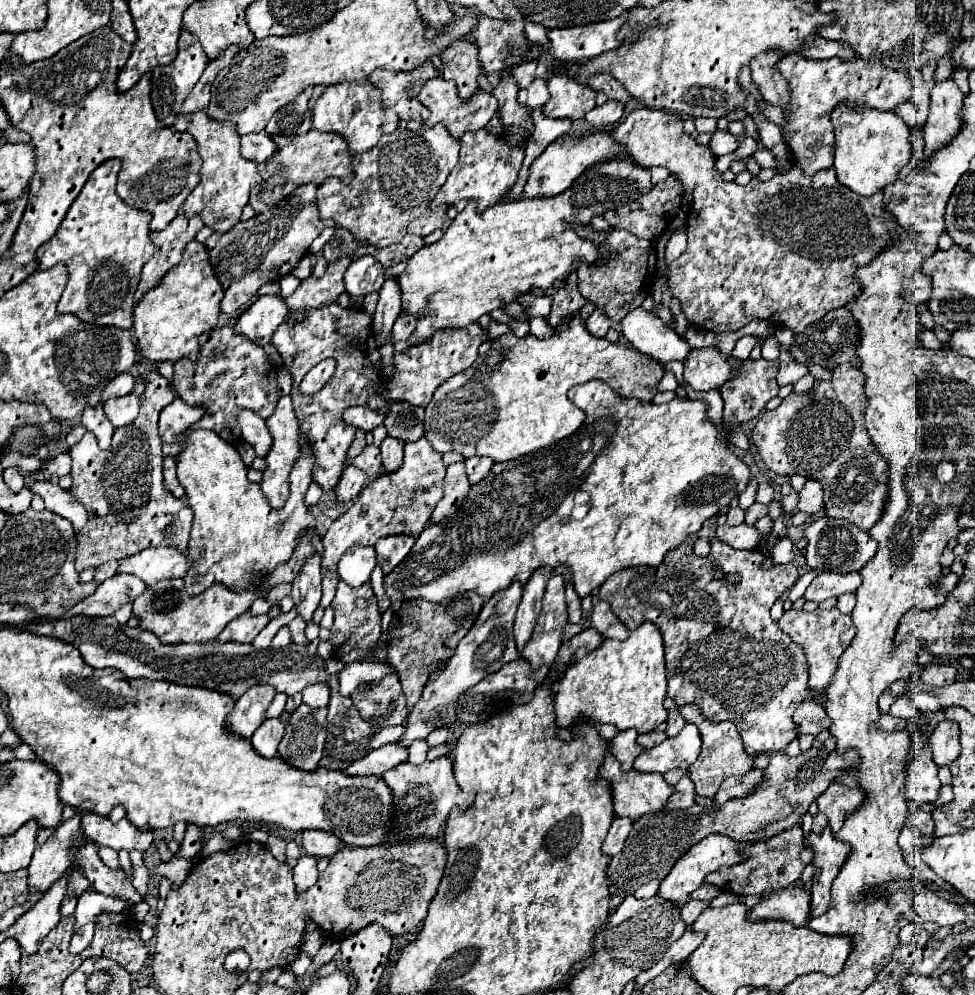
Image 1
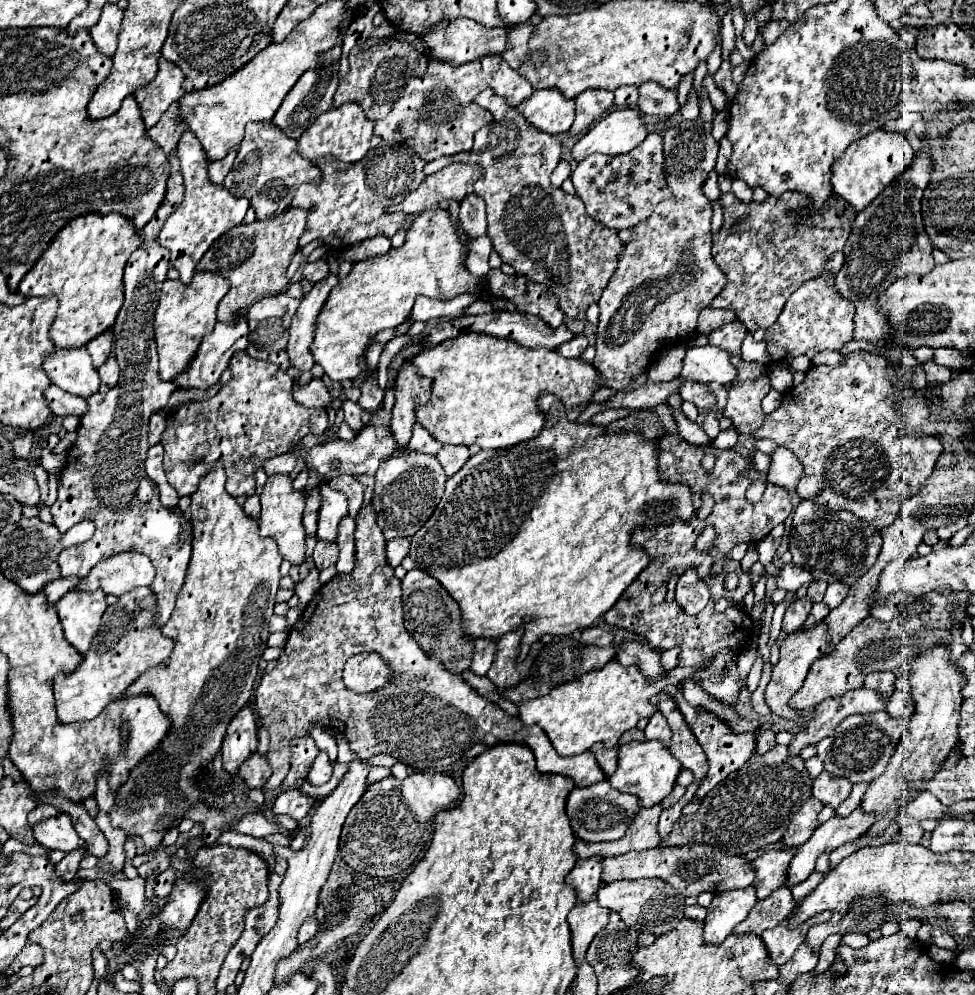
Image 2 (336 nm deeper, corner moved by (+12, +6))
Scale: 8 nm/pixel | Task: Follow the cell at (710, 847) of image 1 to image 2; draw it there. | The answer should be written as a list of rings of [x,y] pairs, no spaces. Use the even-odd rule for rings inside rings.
[[[618,880],[612,884],[604,884],[598,888],[598,904],[618,912],[620,920],[628,928],[636,932],[654,934],[656,938],[676,928],[680,918],[684,918],[684,908],[686,908],[684,896],[664,880]]]

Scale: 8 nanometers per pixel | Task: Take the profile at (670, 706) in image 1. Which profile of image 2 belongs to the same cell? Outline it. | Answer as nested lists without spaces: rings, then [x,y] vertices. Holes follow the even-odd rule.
[[[656,712],[656,714],[650,718],[644,734],[646,734],[646,740],[658,740],[662,746],[668,746],[670,728],[668,728],[668,724],[666,724],[666,720],[664,720],[664,716],[662,716],[660,712]]]

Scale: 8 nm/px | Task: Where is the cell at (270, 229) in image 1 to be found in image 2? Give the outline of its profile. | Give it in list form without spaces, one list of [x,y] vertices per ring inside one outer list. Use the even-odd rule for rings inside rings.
[[[288,208],[276,218],[268,218],[264,222],[256,220],[254,224],[240,224],[230,228],[212,248],[204,254],[204,260],[198,264],[198,272],[214,272],[226,280],[230,280],[230,292],[222,298],[218,308],[218,320],[222,324],[234,326],[240,318],[240,312],[246,310],[252,302],[264,296],[276,296],[286,290],[290,278],[286,270],[294,252],[298,250],[296,244],[304,232],[306,216],[300,208]]]

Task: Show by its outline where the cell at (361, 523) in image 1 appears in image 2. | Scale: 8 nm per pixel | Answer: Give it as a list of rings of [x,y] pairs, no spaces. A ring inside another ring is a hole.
[[[404,450],[382,462],[374,478],[376,478],[376,486],[374,486],[372,508],[376,512],[376,522],[382,528],[386,540],[400,536],[406,538],[414,536],[436,510],[444,494],[444,484],[448,480],[436,456],[420,454],[412,450]]]

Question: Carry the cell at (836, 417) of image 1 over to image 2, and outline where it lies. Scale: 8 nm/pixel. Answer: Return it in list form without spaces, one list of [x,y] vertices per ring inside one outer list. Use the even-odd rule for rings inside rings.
[[[852,352],[838,368],[812,366],[806,372],[806,380],[782,396],[782,404],[766,416],[764,424],[752,436],[770,438],[798,456],[804,472],[796,492],[802,500],[818,502],[830,510],[848,510],[862,522],[880,530],[892,524],[902,504],[918,492],[932,474],[934,462],[942,452],[938,436],[928,436],[906,426],[902,412],[896,410],[898,382],[894,382],[894,378],[896,376],[884,358],[868,352]]]

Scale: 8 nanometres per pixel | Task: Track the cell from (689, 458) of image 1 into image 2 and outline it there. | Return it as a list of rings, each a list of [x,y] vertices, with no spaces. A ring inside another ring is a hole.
[[[542,392],[538,396],[538,408],[546,414],[546,422],[544,422],[542,432],[536,438],[522,442],[518,446],[504,448],[504,450],[486,450],[486,452],[478,452],[476,456],[472,456],[460,468],[460,472],[456,472],[452,478],[448,478],[444,496],[442,496],[436,512],[430,516],[430,520],[424,524],[424,528],[420,528],[420,532],[416,532],[416,536],[410,538],[410,542],[412,542],[410,558],[416,562],[416,568],[434,576],[448,590],[448,594],[460,604],[464,634],[470,640],[476,640],[476,638],[500,640],[506,632],[518,630],[524,624],[526,628],[524,628],[524,634],[520,640],[522,652],[526,652],[536,640],[540,640],[542,634],[562,636],[562,634],[572,634],[578,628],[588,628],[594,624],[594,620],[598,616],[602,616],[604,612],[608,612],[614,606],[614,602],[620,598],[620,594],[634,582],[634,578],[650,562],[650,556],[646,552],[642,552],[630,544],[630,534],[636,526],[670,524],[670,520],[676,520],[676,518],[690,520],[690,516],[696,514],[696,510],[692,506],[692,496],[690,496],[690,490],[686,488],[686,484],[668,484],[668,482],[658,480],[658,458],[656,458],[658,442],[656,440],[642,440],[640,434],[632,434],[632,432],[622,434],[622,436],[608,434],[604,426],[592,426],[590,422],[588,424],[568,422],[564,404],[560,404],[560,400],[556,400],[556,396],[548,394],[548,392]]]

